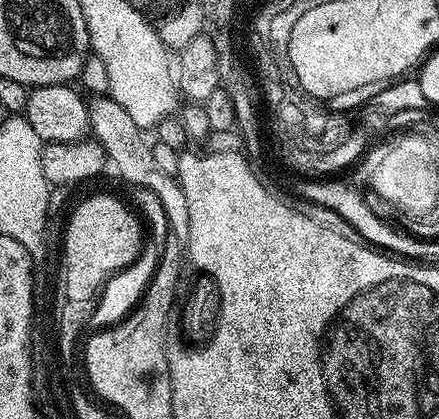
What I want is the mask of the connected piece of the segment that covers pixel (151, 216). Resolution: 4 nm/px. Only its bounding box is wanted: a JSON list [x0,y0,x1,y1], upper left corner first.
[88,187,170,329]

